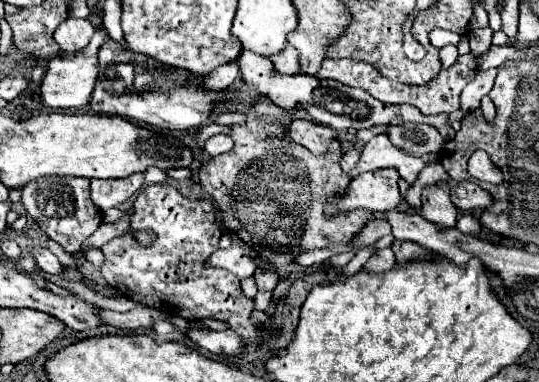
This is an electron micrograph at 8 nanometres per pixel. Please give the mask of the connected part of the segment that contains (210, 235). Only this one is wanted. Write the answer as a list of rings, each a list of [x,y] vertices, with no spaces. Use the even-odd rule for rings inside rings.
[[[151,184],[139,192],[133,206],[135,214],[131,218],[131,228],[153,228],[159,238],[153,246],[141,246],[131,234],[123,234],[101,246],[101,252],[105,254],[101,274],[111,288],[167,316],[183,316],[187,320],[215,318],[225,322],[249,344],[241,356],[251,354],[271,338],[281,336],[279,328],[271,330],[269,334],[259,332],[263,324],[255,324],[251,320],[253,298],[243,294],[235,274],[223,268],[203,266],[207,256],[219,248],[219,238],[223,234],[217,208],[211,202],[189,200],[181,196],[171,184]]]

